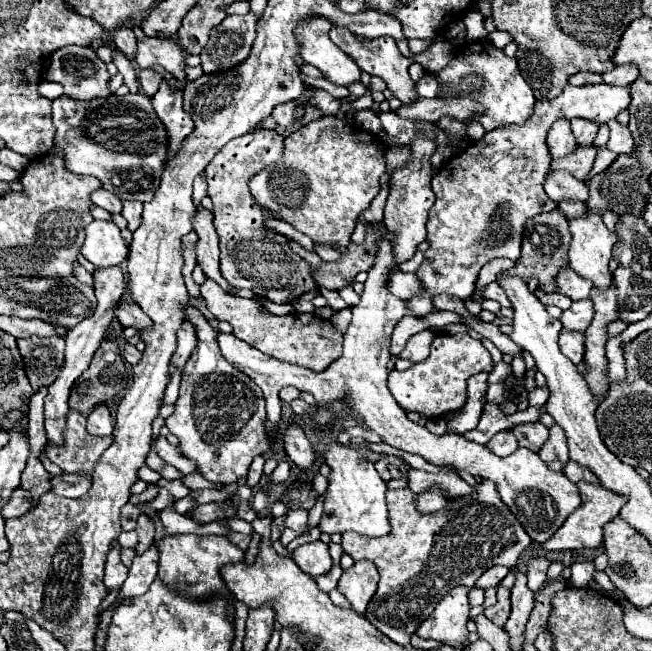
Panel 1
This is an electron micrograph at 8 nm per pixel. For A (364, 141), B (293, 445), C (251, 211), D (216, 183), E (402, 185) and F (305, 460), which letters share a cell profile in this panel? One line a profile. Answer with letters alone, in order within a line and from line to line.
A
B F
C D
E

